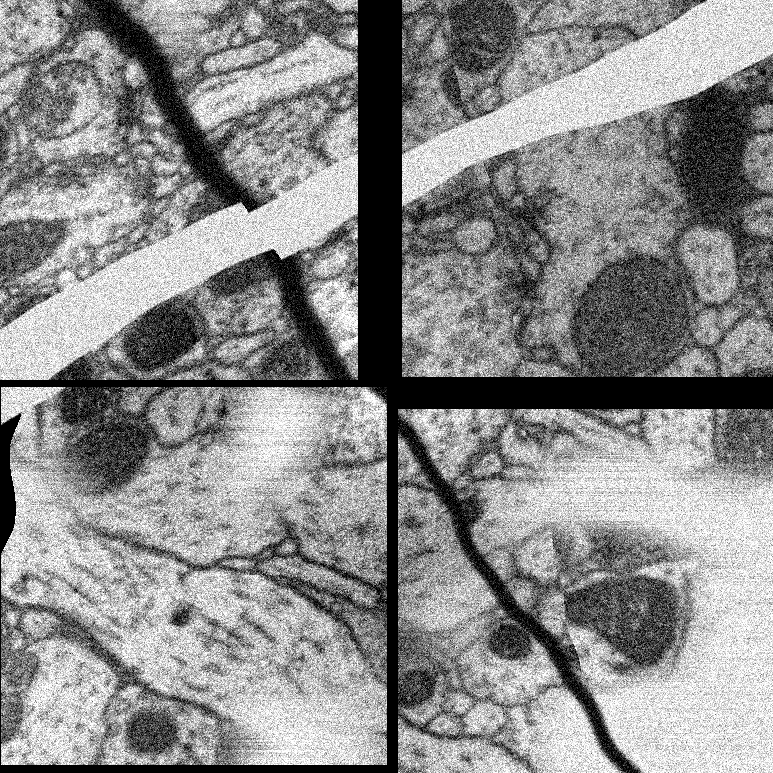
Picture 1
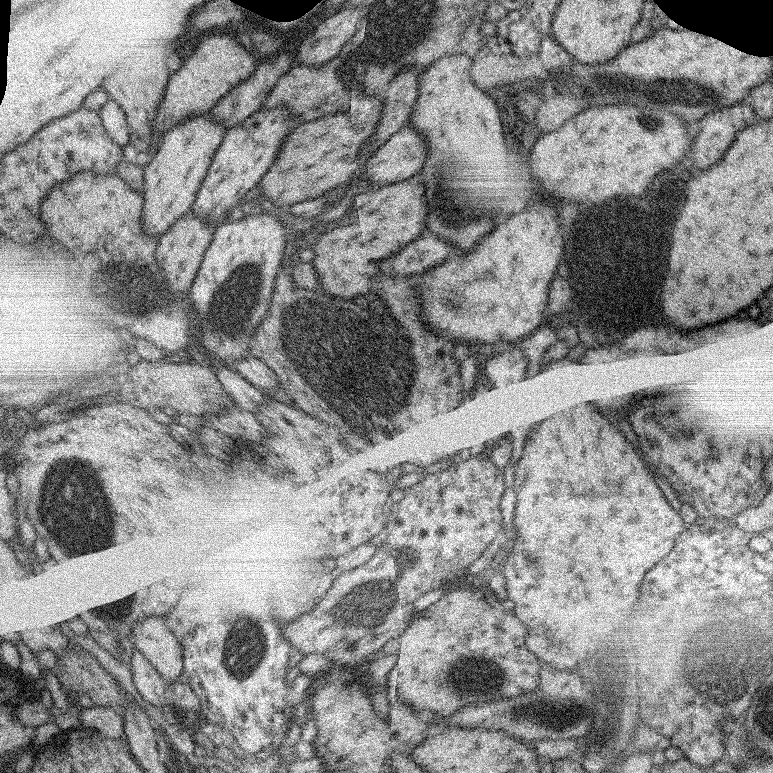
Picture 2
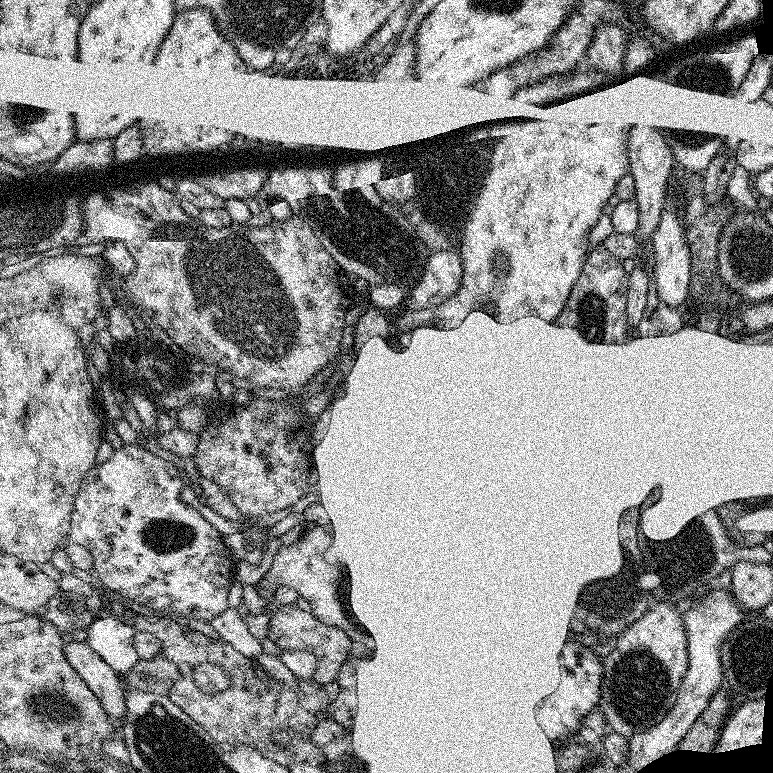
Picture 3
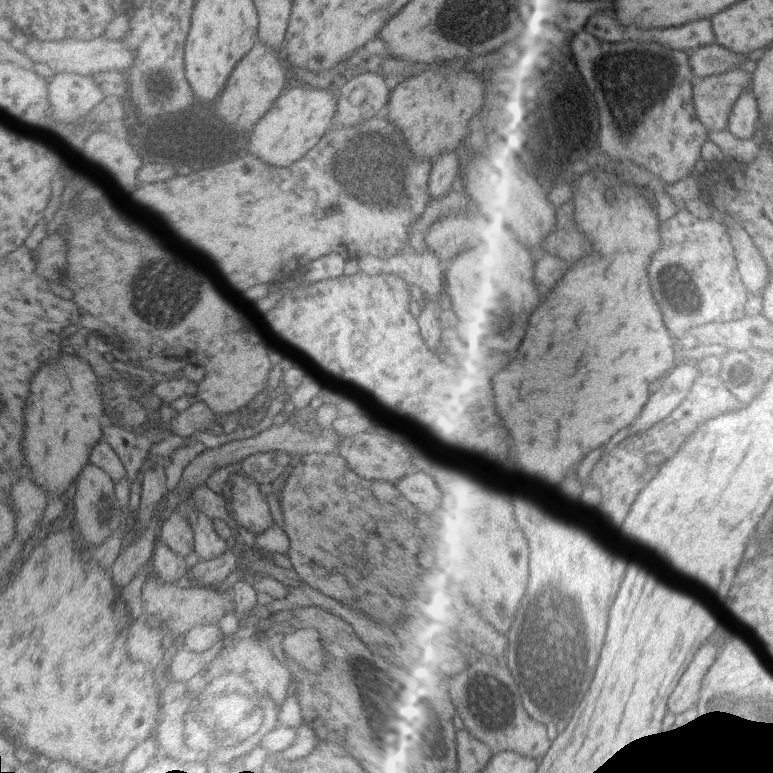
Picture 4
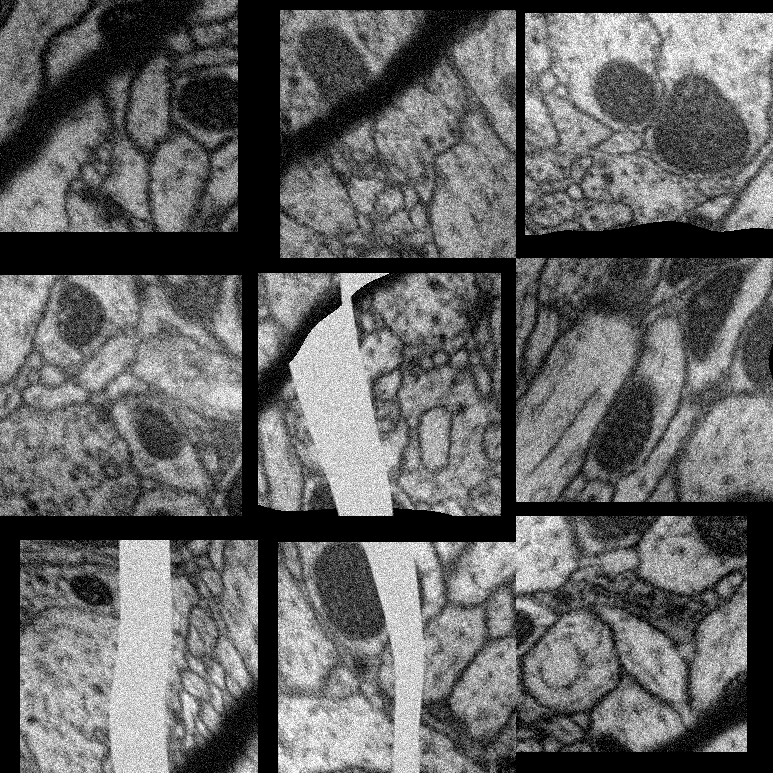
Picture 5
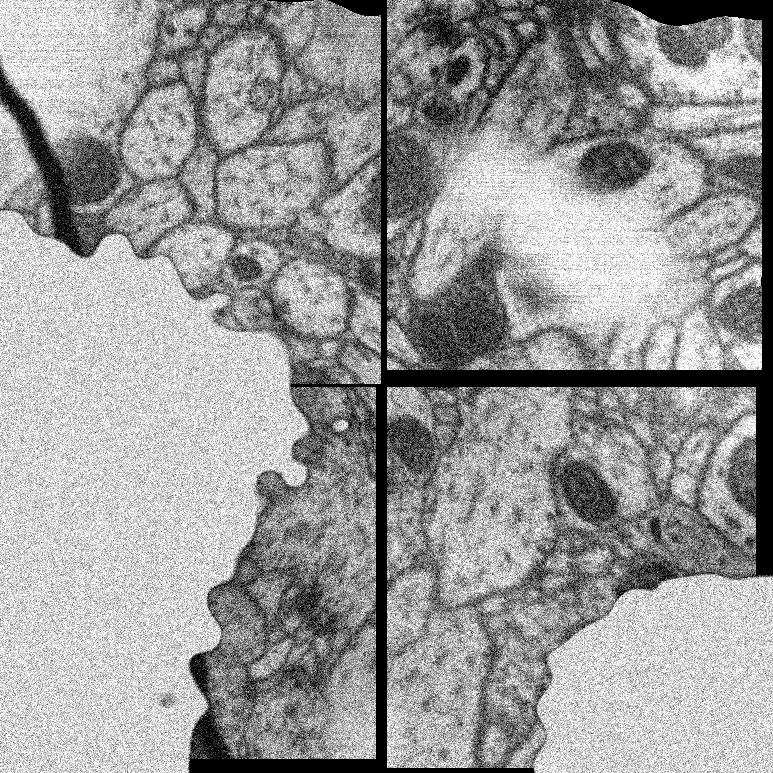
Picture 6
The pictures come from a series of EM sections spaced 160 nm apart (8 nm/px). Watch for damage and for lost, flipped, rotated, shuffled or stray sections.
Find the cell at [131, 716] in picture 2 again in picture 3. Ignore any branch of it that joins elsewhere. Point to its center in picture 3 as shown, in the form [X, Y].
[103, 680]

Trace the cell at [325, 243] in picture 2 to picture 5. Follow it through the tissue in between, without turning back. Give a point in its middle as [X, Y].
[573, 667]

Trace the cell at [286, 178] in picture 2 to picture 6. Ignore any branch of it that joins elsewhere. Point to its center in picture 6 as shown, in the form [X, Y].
[264, 186]

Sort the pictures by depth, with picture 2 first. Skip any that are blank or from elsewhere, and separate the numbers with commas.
2, 3, 5, 6, 4, 1

